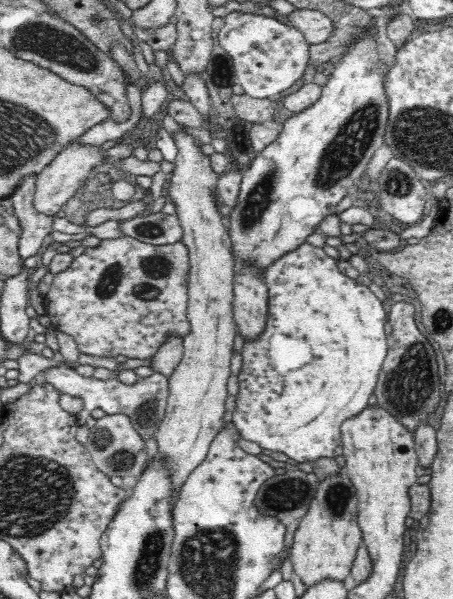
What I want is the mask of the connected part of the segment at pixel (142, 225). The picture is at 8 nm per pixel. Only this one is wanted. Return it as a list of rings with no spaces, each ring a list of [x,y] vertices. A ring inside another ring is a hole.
[[[146,212],[144,215],[134,216],[120,222],[120,228],[123,235],[150,245],[167,246],[183,239],[178,216],[163,212]]]

